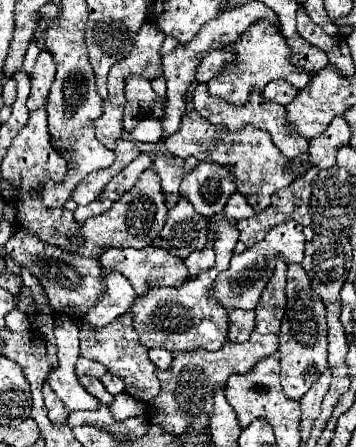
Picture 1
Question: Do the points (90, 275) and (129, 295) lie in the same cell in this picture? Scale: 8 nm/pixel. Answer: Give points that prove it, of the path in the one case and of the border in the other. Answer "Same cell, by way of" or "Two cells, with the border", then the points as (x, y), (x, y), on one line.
Two cells, with the border (82, 319), (84, 319), (94, 305), (99, 303), (100, 297), (104, 294), (105, 285), (102, 279), (104, 269)

